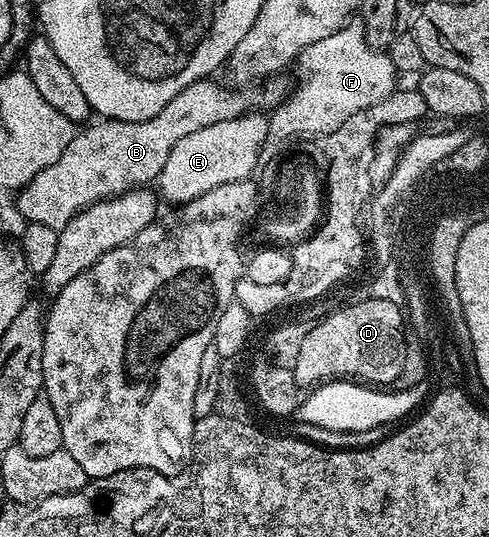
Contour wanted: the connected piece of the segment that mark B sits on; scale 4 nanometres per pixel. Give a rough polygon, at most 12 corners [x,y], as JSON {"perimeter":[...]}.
{"perimeter":[[180,90],[156,118],[87,123],[17,189],[23,221],[81,208],[153,185],[180,138],[288,95]]}

